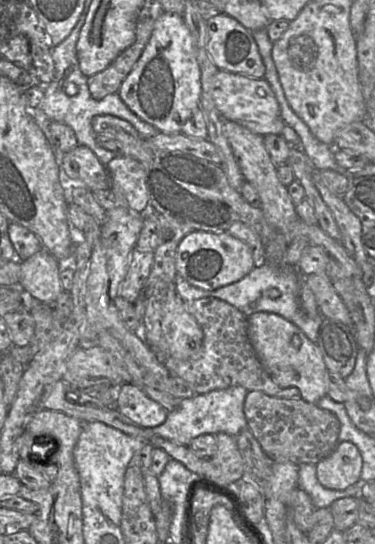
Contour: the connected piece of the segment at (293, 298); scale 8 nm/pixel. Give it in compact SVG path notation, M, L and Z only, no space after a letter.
M264 264L261 267L254 267L247 276L239 281L214 290L194 287L179 275L175 279L175 286L178 295L185 301L214 297L238 308L247 317L257 312L279 314L297 325L307 338L316 344L324 317L319 311L314 294L303 279L305 277L296 266Z

